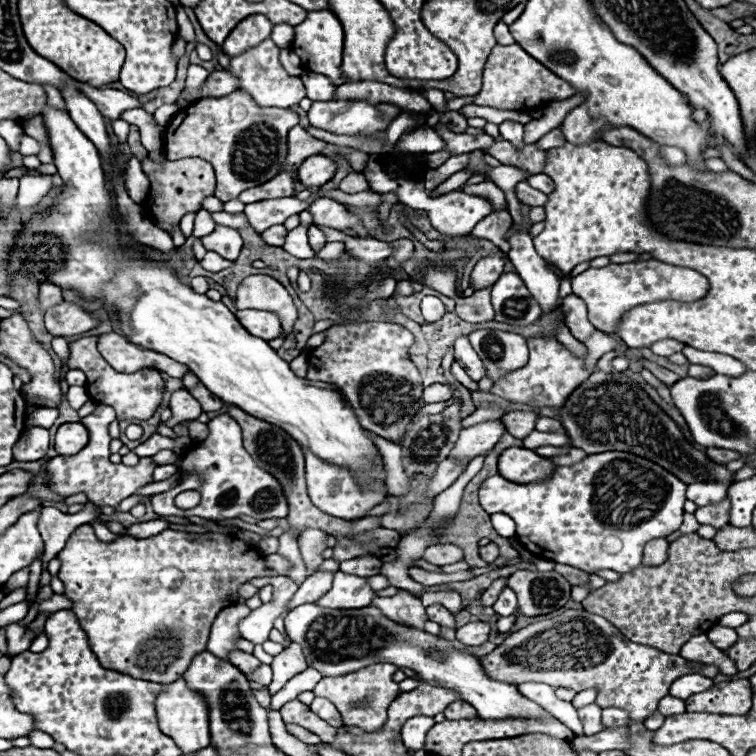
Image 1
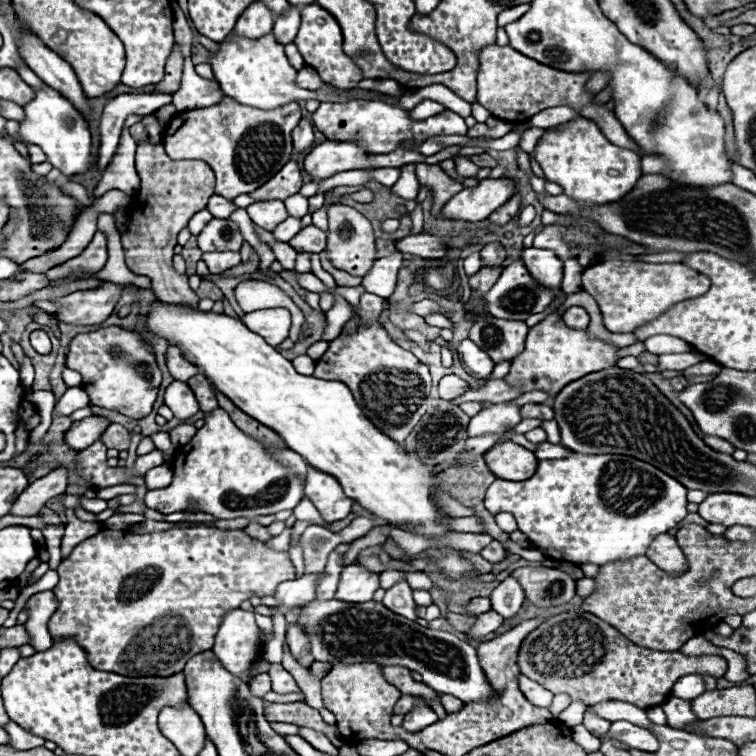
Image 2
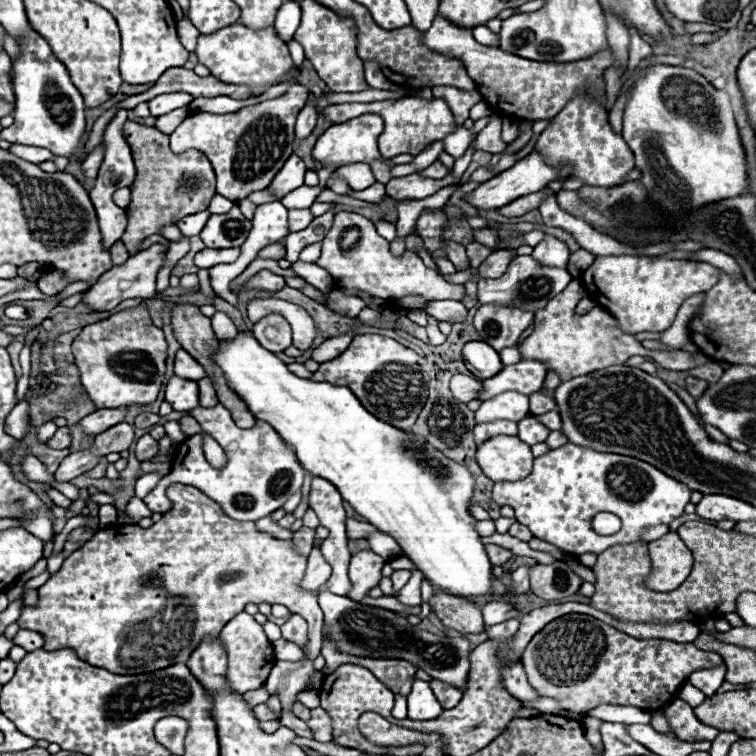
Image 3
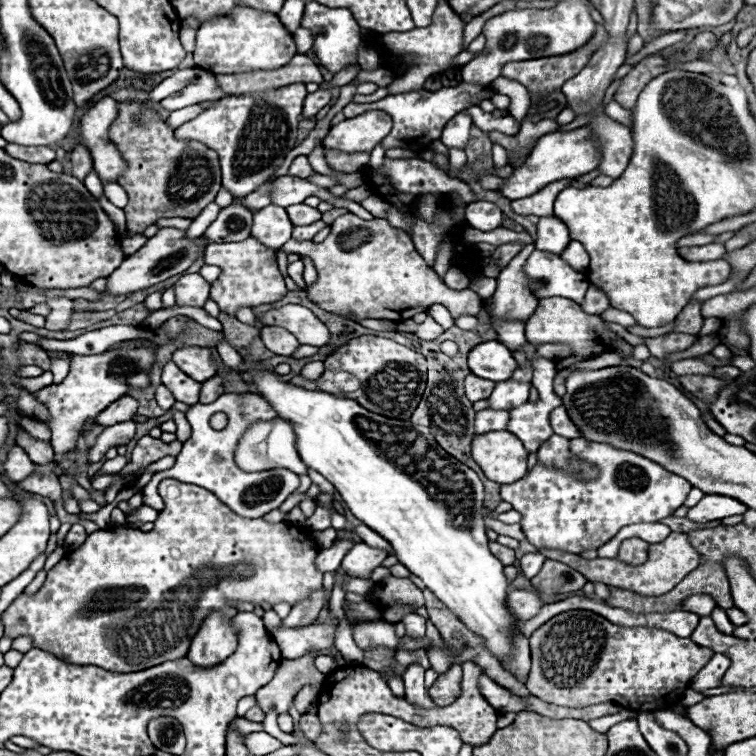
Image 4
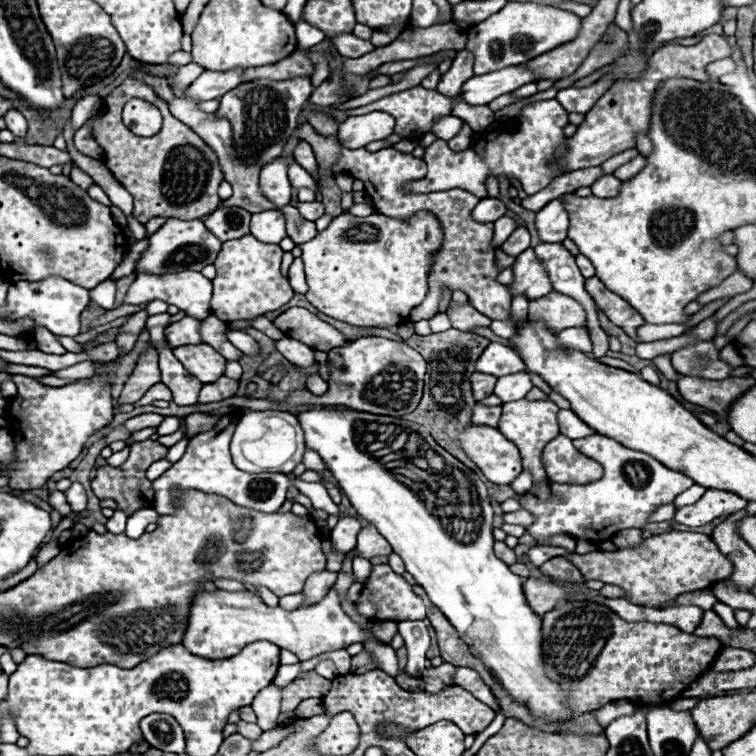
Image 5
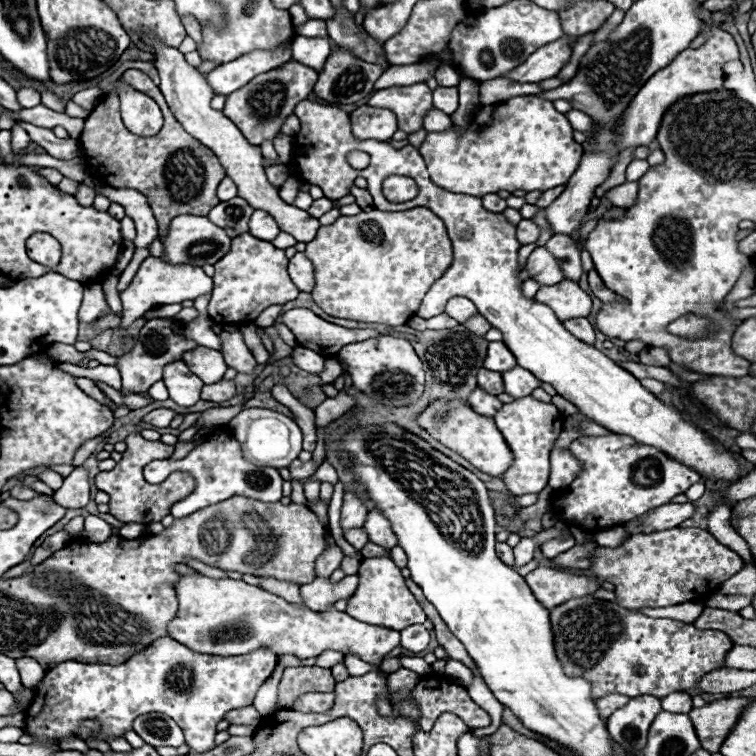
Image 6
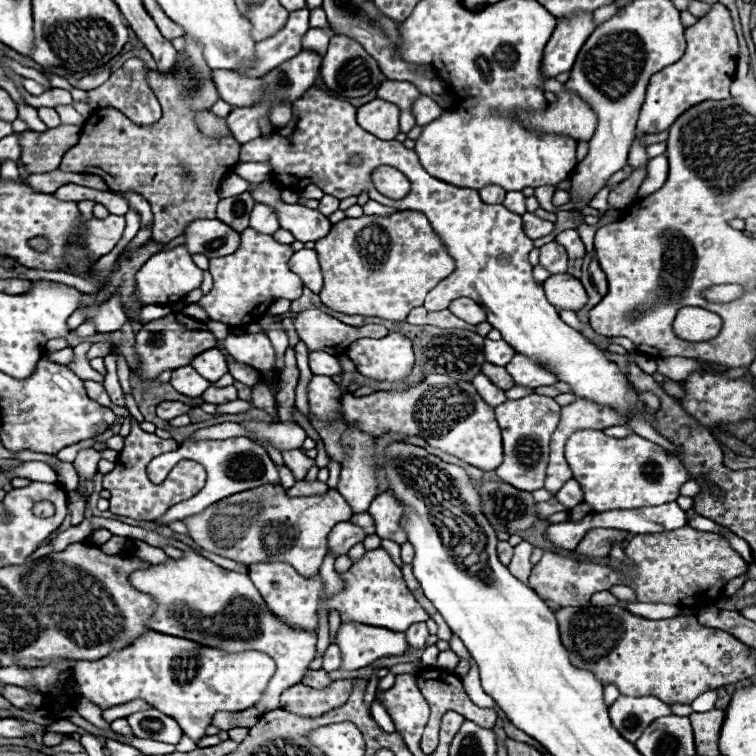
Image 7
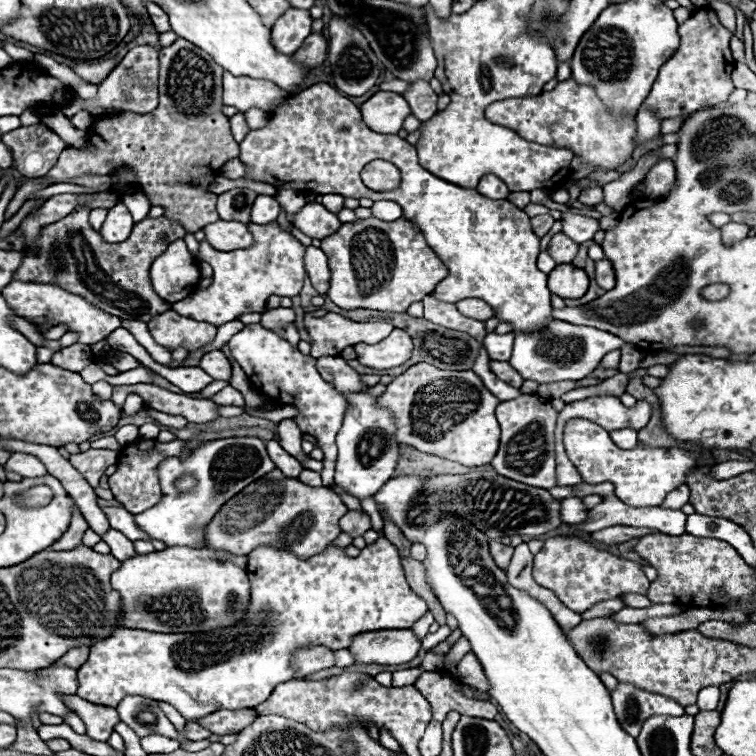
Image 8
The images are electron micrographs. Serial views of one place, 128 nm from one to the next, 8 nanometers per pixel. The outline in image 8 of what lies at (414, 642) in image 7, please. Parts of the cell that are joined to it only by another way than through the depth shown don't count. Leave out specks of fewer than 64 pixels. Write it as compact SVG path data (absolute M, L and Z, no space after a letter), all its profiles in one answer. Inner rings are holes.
M426 612L426 614L412 626L412 632L414 632L420 640L424 640L424 636L428 634L428 628L430 628L432 622L434 622L434 616L432 616L430 612Z

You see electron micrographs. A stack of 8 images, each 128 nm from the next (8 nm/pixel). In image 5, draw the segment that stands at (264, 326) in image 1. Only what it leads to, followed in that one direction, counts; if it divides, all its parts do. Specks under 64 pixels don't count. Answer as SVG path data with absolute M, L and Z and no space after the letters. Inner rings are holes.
M284 336L280 340L276 340L276 350L292 364L308 368L314 364L314 350L290 336Z

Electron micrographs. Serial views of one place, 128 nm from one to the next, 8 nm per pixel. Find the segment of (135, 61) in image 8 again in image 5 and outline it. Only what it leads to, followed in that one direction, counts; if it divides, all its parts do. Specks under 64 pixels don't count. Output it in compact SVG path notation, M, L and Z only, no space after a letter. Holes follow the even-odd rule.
M134 98L124 106L124 124L138 136L154 136L162 126L162 116L150 102Z

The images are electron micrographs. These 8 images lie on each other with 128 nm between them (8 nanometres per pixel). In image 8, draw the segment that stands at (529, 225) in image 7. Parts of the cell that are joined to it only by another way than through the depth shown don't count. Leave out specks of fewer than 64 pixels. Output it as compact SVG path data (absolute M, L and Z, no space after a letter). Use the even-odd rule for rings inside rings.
M540 214L540 216L532 216L532 218L530 218L530 224L532 224L534 234L538 234L538 236L542 238L542 236L552 228L554 218L552 218L550 214Z

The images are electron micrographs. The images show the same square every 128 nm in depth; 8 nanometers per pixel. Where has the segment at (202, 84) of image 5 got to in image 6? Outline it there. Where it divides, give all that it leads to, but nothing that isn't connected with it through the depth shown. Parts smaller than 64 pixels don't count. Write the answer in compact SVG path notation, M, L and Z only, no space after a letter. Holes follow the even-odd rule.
M290 42L274 50L256 50L254 54L244 54L234 62L222 64L206 74L206 82L210 84L214 94L228 96L230 92L246 86L254 76L270 72L288 60L292 60Z

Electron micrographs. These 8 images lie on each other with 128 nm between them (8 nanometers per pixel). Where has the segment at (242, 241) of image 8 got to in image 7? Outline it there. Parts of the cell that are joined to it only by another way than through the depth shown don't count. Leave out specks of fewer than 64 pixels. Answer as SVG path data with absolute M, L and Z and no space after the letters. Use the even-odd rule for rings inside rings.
M216 218L192 220L182 236L186 238L182 246L186 246L188 254L204 254L206 258L228 256L240 246L240 234Z

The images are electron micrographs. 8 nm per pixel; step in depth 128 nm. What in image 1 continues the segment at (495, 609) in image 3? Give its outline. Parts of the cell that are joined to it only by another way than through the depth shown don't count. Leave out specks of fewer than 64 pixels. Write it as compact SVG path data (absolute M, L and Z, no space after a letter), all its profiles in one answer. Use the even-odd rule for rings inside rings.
M470 622L456 630L456 638L466 646L480 646L488 640L488 632L490 628L486 622Z

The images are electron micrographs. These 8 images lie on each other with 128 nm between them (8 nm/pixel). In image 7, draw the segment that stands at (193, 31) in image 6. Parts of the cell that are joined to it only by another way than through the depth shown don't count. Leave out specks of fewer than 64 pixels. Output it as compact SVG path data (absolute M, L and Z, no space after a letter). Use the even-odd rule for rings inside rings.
M186 36L186 48L178 52L174 76L148 72L146 82L162 106L162 118L154 126L136 126L112 106L94 110L82 126L76 146L60 164L64 172L84 172L100 176L110 190L132 190L142 194L154 212L152 238L170 242L182 234L186 224L196 218L216 218L218 186L238 160L240 144L234 138L208 140L192 126L194 110L210 108L218 100L218 90L210 78L202 46Z

